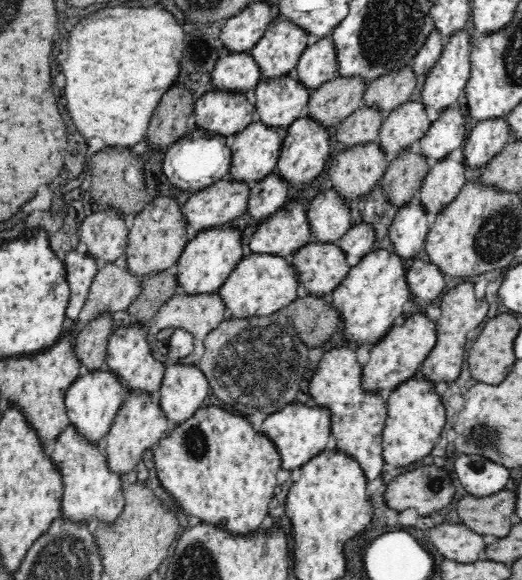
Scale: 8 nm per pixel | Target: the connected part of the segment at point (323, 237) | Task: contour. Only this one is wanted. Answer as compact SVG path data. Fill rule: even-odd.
M333 188L323 190L310 202L306 212L313 241L336 243L351 227L350 209Z

